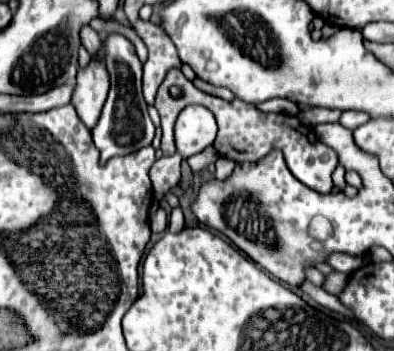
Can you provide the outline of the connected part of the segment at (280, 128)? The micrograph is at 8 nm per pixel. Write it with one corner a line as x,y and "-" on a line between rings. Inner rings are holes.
171,70
169,78
165,78
165,86
161,86
161,90
157,92
157,102
155,108
159,110
161,116
161,130
163,130
163,138
161,138
161,150
163,156
171,156
175,154
175,136
173,136
173,126
175,120
179,116
179,112
189,106
189,104
203,104
207,106
219,126
217,138
215,138
215,150
225,156
231,158
233,162
257,162
261,160
261,156
265,156
269,150
277,148
283,150
285,162
291,170
291,174
295,178
299,178
299,182
303,182
309,188
315,188
317,192
331,192
333,190
333,182
331,182
331,172
335,170
335,166
339,164
337,154
325,146
323,142
319,142
319,138
315,136
311,126
305,126
299,122
297,116
287,116
287,114
265,114
259,112
253,104
241,102
241,100
233,100
233,102
225,102
221,98
209,96
205,92
201,92
199,88
193,86
193,82
189,82
181,70
-
169,86
179,86
181,88
181,96
173,98
169,94

